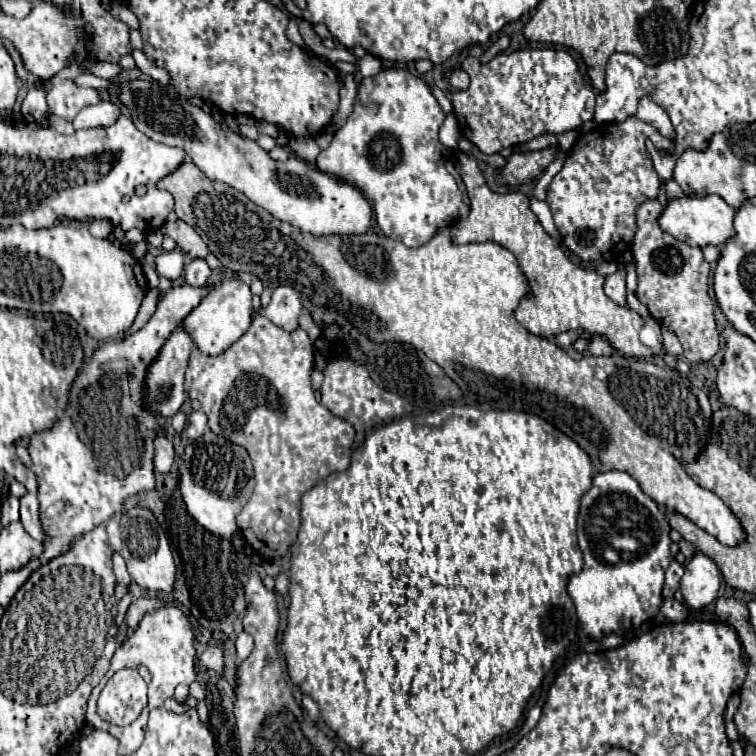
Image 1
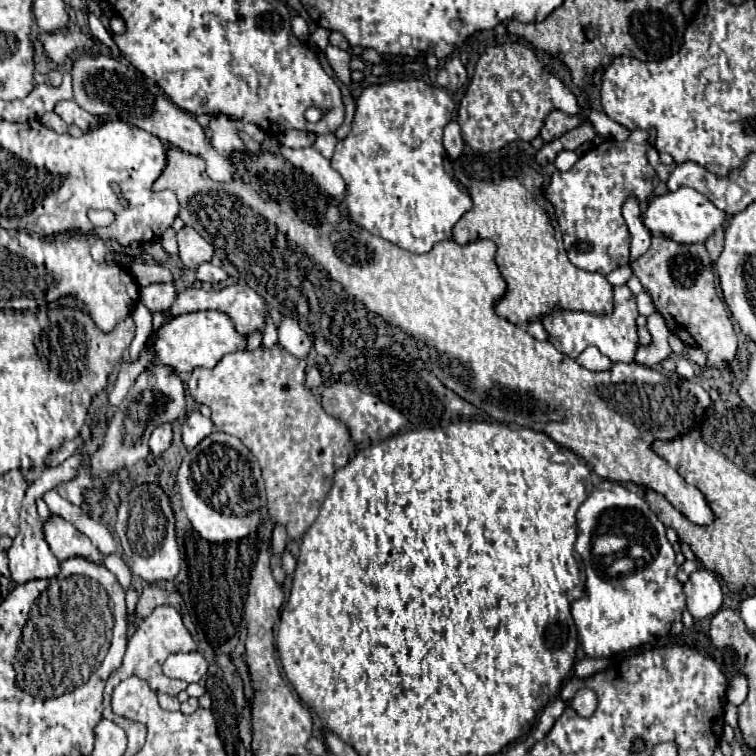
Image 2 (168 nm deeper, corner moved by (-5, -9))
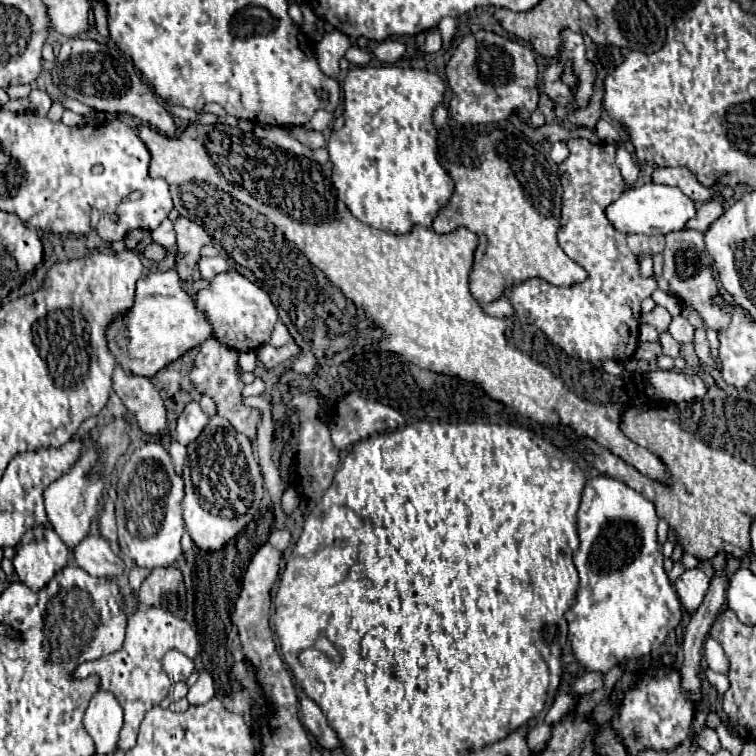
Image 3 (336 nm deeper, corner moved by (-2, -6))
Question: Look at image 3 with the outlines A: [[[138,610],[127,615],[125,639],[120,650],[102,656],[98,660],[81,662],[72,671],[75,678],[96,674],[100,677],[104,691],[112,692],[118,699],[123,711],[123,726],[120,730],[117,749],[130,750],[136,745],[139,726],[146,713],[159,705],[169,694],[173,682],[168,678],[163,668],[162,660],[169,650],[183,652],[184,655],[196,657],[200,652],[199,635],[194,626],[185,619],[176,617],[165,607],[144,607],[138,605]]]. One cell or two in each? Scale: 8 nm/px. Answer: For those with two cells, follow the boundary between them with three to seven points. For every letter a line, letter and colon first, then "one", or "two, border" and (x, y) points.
A: one

